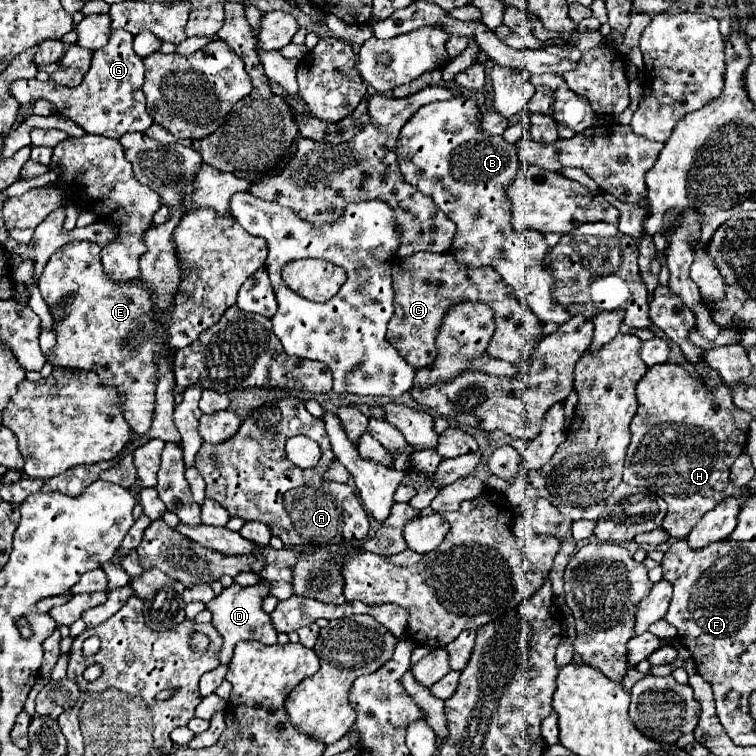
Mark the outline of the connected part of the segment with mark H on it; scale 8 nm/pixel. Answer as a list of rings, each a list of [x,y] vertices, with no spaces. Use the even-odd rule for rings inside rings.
[[[661,363],[657,367],[649,367],[637,383],[635,393],[639,407],[629,425],[631,443],[627,447],[623,481],[627,485],[641,485],[647,491],[659,495],[669,505],[667,517],[663,519],[663,529],[671,537],[685,539],[689,531],[697,525],[697,521],[719,501],[723,501],[723,497],[747,493],[747,487],[735,487],[729,483],[729,467],[745,451],[751,415],[735,407],[729,385],[721,385],[709,391],[709,387],[705,387],[699,377],[693,377],[675,363]]]

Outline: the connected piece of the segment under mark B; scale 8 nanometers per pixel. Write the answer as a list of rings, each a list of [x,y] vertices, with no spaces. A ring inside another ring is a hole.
[[[453,97],[451,101],[435,101],[421,107],[401,129],[397,137],[397,159],[399,169],[407,183],[417,187],[421,193],[433,197],[435,205],[457,225],[457,235],[453,239],[453,247],[449,249],[455,255],[461,267],[493,267],[503,283],[513,289],[517,299],[533,309],[537,319],[543,323],[565,323],[571,315],[551,299],[551,283],[553,277],[543,269],[543,255],[549,247],[543,241],[543,235],[538,231],[529,230],[519,234],[513,231],[509,223],[509,201],[505,199],[505,191],[511,179],[517,175],[521,167],[517,145],[503,141],[503,137],[491,137],[479,131],[481,113],[473,99]]]

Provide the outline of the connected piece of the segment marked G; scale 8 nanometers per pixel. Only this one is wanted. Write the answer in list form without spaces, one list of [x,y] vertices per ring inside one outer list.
[[[119,29],[113,31],[109,43],[95,51],[91,59],[91,67],[85,73],[81,85],[77,87],[61,87],[53,81],[15,81],[11,85],[11,95],[23,103],[35,103],[37,99],[45,99],[55,105],[57,113],[79,123],[85,133],[97,133],[103,137],[121,137],[133,131],[145,131],[153,125],[145,109],[145,95],[141,91],[143,85],[143,59],[133,51],[133,35]]]

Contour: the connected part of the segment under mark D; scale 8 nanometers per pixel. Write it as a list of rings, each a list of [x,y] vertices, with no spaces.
[[[259,581],[259,585],[255,585],[255,587],[239,587],[237,583],[233,583],[231,587],[225,587],[215,599],[211,599],[207,603],[207,609],[213,613],[211,621],[223,637],[223,649],[221,649],[221,655],[219,655],[221,663],[231,661],[233,649],[239,641],[257,639],[257,641],[263,641],[265,645],[277,643],[277,631],[273,629],[269,615],[261,609],[261,599],[267,593],[269,593],[269,587],[267,587],[265,581]]]

